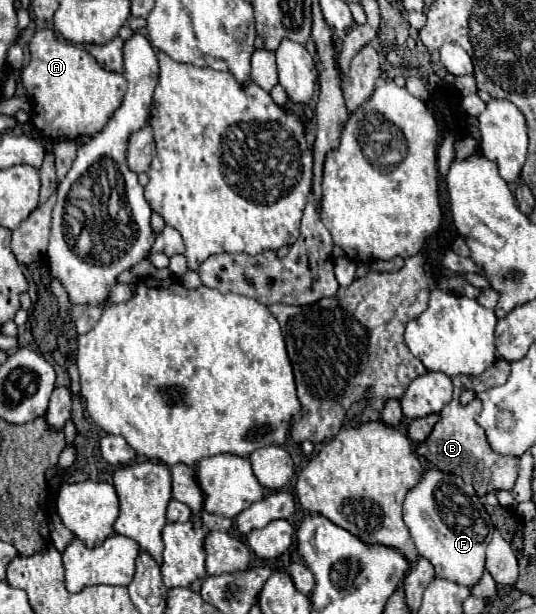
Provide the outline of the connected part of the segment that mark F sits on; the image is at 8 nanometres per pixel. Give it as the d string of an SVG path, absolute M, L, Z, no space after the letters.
M427 470L403 502L403 520L419 556L433 564L437 578L445 578L467 588L473 588L481 580L485 572L485 548L495 528L475 490L459 476L445 474L441 470Z

